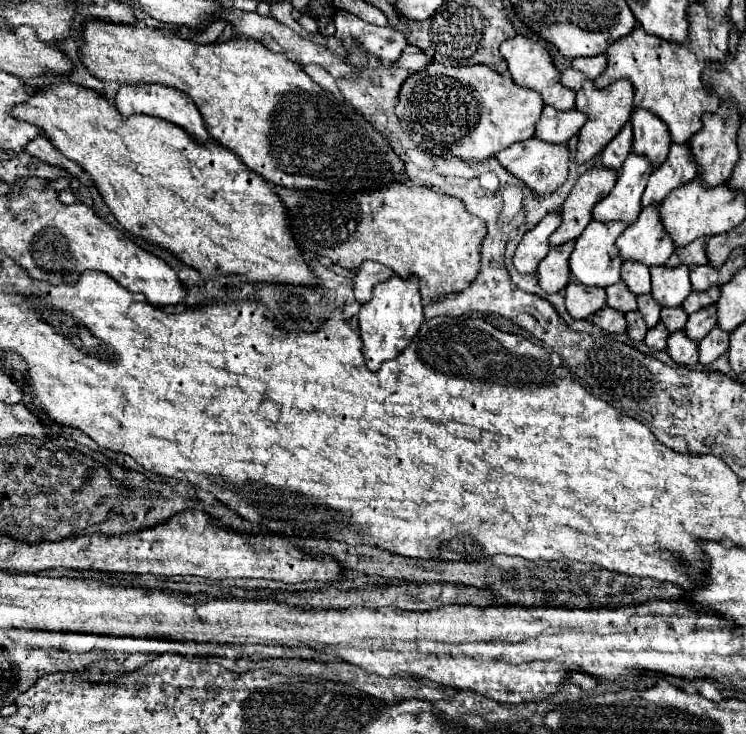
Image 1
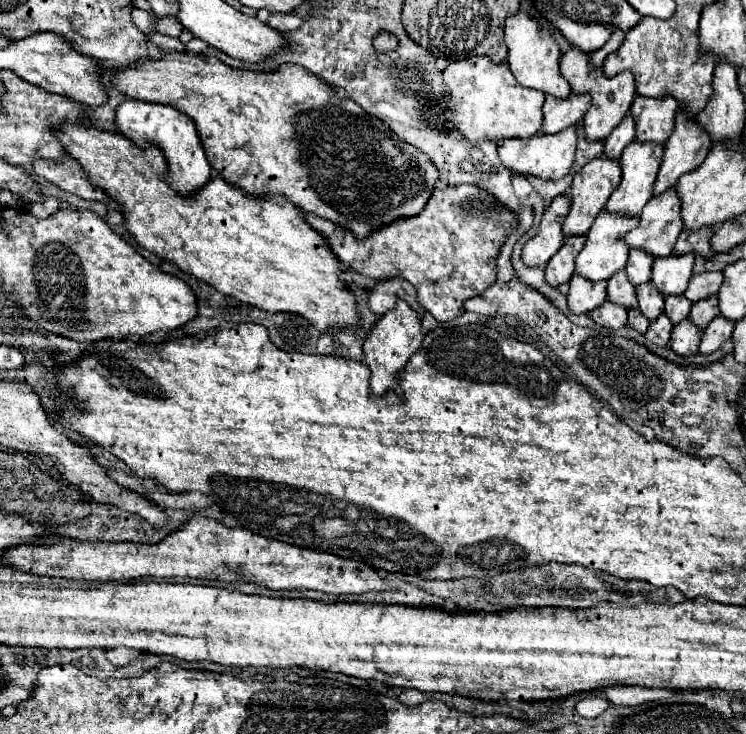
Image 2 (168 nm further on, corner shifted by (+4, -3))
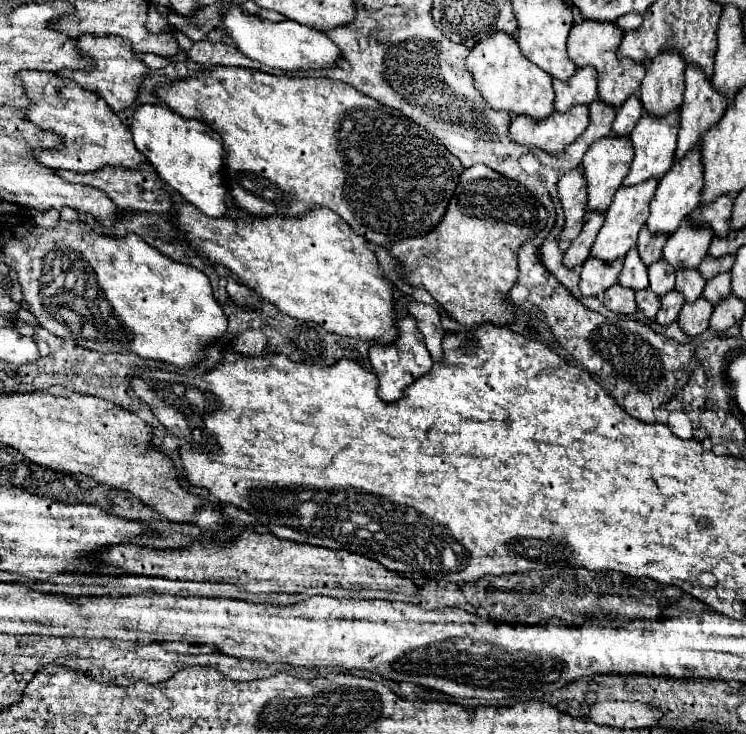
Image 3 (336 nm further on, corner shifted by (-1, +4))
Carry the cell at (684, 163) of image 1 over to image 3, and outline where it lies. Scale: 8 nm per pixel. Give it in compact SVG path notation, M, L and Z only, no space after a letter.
M688 65L686 67L686 91L684 91L684 103L680 107L680 133L678 133L678 149L676 149L676 161L682 159L700 139L702 135L714 127L720 117L724 115L728 107L726 97L722 97L722 93L718 93L712 85L712 81L702 73L702 69L698 69L698 65Z

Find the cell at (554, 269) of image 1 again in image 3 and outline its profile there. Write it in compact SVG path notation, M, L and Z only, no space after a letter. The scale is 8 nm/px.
M586 211L584 219L586 219L586 223L584 223L580 235L570 243L570 247L564 253L564 265L570 269L578 269L590 257L590 245L594 245L594 237L598 235L598 229L604 223L604 213Z

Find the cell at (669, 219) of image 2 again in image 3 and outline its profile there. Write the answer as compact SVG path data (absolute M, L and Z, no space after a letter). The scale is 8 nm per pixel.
M690 149L678 165L670 167L670 173L662 177L662 181L656 187L656 195L650 201L650 217L646 221L648 229L654 233L674 233L680 225L680 221L690 215L690 211L700 203L700 193L702 193L702 157L698 149Z

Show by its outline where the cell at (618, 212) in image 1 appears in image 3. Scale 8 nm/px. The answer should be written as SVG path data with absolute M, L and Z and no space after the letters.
M678 111L668 113L668 117L654 117L650 113L644 113L644 117L634 127L634 133L630 133L630 139L634 145L634 161L632 161L630 173L624 179L624 185L638 185L652 177L662 179L664 173L674 163L676 137L678 137Z

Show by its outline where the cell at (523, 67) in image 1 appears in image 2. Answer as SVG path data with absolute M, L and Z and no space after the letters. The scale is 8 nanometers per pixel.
M517 12L505 22L505 46L509 48L507 64L515 76L515 80L525 86L539 90L543 94L551 94L555 98L569 98L571 86L569 82L559 74L559 46L551 38L549 28L541 28L533 18L529 18L525 12Z

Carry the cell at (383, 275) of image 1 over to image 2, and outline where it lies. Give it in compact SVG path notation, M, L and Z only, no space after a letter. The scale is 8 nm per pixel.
M387 278L387 280L379 280L371 290L369 290L369 298L367 298L367 306L371 308L371 312L375 314L385 314L389 308L395 306L397 300L405 300L413 310L417 310L419 316L423 316L421 306L417 304L415 298L415 288L403 280L403 278Z

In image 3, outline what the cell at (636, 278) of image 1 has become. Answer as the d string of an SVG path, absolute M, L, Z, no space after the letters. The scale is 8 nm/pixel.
M642 227L640 237L638 237L638 251L646 265L652 265L654 261L662 259L662 247L666 239L668 237L664 233L650 233L646 227Z

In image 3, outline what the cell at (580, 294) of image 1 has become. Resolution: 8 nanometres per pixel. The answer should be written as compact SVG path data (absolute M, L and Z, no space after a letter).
M588 257L580 269L582 295L602 295L608 287L618 283L622 263L624 261L614 261L614 265L602 265L602 261L594 261L594 257Z

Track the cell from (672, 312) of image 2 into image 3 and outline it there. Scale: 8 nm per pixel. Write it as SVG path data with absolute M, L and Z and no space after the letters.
M680 269L676 273L676 289L684 295L686 301L696 301L702 295L706 279L698 275L698 269Z

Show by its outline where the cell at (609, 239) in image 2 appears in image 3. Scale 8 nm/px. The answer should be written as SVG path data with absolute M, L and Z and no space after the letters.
M644 181L644 185L634 185L634 187L620 187L616 191L614 201L610 203L608 211L606 211L606 221L596 237L596 243L592 247L592 257L602 259L602 261L614 261L618 257L624 257L638 241L638 231L642 229L642 225L646 223L648 217L648 205L654 197L658 181Z

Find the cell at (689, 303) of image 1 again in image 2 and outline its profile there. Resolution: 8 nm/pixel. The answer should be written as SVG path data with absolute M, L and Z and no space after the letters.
M703 272L703 274L695 274L685 290L685 298L689 296L691 302L699 302L705 300L709 296L715 296L719 292L719 286L723 282L723 274L721 272Z

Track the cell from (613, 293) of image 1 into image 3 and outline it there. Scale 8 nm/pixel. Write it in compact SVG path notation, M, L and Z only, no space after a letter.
M636 247L630 249L630 253L626 253L624 269L620 273L618 283L624 287L630 287L634 291L648 287L648 267L644 265L644 261L640 261Z

